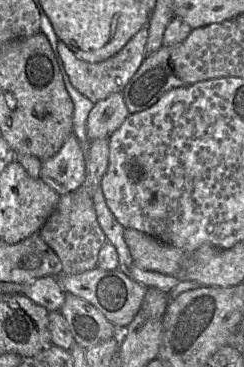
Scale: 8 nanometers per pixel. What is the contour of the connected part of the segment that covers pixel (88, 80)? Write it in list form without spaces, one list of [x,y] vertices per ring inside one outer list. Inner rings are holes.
[[[148,26],[141,28],[127,44],[114,56],[98,63],[88,63],[78,59],[61,40],[57,43],[59,54],[72,86],[92,103],[104,100],[114,93],[123,92],[146,57]]]

